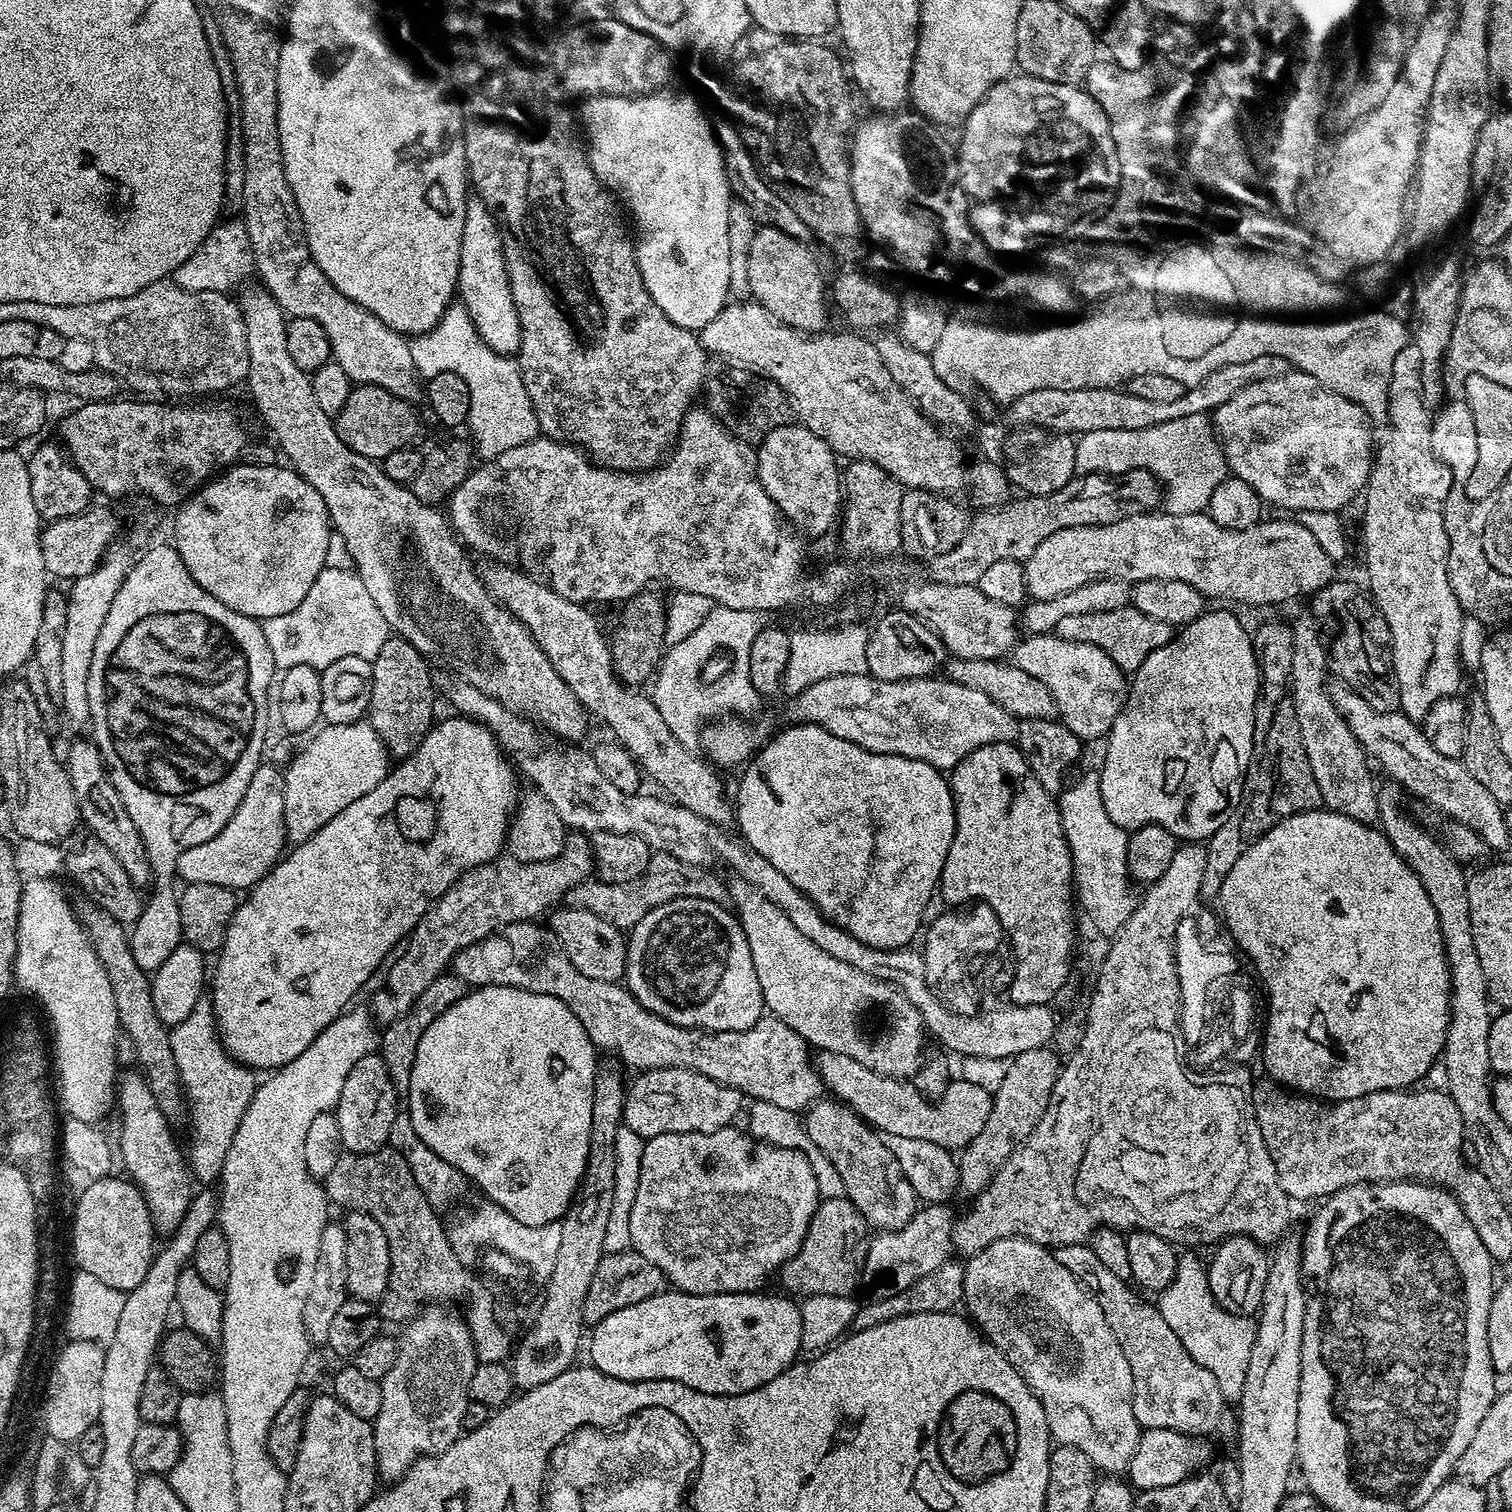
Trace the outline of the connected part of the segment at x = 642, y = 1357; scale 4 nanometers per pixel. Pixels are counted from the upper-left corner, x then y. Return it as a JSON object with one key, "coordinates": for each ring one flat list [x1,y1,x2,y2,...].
{"coordinates":[[665,1290,646,1298,642,1302,634,1302,634,1306,626,1306,622,1310,614,1310,610,1318,602,1318,602,1322,591,1329,592,1341,587,1341,586,1356,590,1359,591,1367,598,1369,602,1374,610,1378,622,1378,623,1380,673,1380,682,1382,682,1386,690,1386,699,1392,714,1394,715,1396,737,1396,743,1392,754,1390,782,1374,790,1365,797,1363,802,1349,802,1314,800,1313,800,1304,795,1299,787,1295,763,1296,763,1291,754,1292,723,1292,722,1294,690,1294,679,1290]]}

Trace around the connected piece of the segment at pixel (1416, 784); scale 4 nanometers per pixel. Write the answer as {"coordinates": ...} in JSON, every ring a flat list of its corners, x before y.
{"coordinates":[[1336,682,1333,685,1330,688,1332,701,1342,714,1346,726,1350,726,1365,753,1375,763,1377,760,1392,775,1389,777,1395,783,1409,793,1414,792,1426,803,1433,804,1438,811,1445,812,1449,821,1470,826,1470,830,1474,830,1488,843,1489,849,1507,846,1510,829,1504,817,1505,809,1494,798,1494,794,1490,794,1490,790,1486,790,1486,786,1482,786,1482,782,1478,782,1478,778,1464,768,1460,760,1438,754,1438,750,1434,750,1426,738,1423,727,1403,712,1376,710,1347,684]]}

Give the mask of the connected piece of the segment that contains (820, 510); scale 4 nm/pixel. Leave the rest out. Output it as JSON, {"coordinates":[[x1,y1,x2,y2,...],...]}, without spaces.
{"coordinates":[[793,422,767,432,755,453,758,478,781,517,793,529,801,528,796,530,805,537,831,533,832,523,837,523,842,512,842,472,836,469,838,457,831,446,803,424]]}

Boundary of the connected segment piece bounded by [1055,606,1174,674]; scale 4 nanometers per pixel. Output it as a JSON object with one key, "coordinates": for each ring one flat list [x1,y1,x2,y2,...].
{"coordinates":[[1129,606,1094,614,1069,614,1067,618,1062,618,1062,622,1058,622,1055,635,1070,642,1086,642,1090,646,1098,646,1098,650,1105,652,1124,673,1132,674,1154,650,1173,640,1174,628,1171,624,1158,622,1158,618,1150,618]]}

